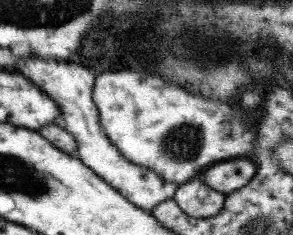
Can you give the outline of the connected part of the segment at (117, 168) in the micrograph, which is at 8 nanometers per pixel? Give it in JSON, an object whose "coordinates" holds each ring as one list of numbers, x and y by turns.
{"coordinates":[[19,59,19,61,22,61,22,65,18,65,18,71,26,79,30,79,36,87,42,87,42,91,48,93,48,97,60,109,62,129,68,131,68,135,76,142,76,153,72,154,72,158,77,158,102,181,118,191,126,201,146,213,151,213,151,209,161,201,171,199,176,188,173,182,163,181,147,168,130,163,117,149,114,149,110,140,98,127,98,111,90,97,94,81,90,71,62,61,40,61,40,59,26,59,26,61]]}

